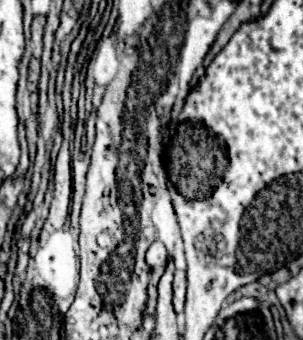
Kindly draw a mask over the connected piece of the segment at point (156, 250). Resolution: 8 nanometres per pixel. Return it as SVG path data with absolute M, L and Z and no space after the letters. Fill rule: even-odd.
M154 242L148 252L146 252L146 262L152 270L156 268L162 268L166 262L168 262L168 252L166 252L166 246L162 242Z

